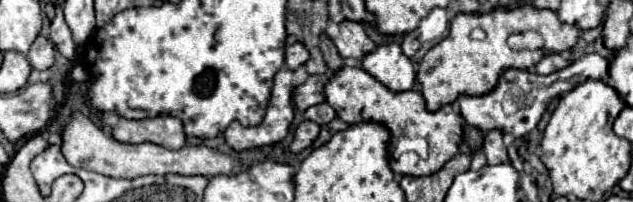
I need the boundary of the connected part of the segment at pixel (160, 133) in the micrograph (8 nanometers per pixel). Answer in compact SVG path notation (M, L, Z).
M105 112L101 122L103 128L119 142L127 142L127 144L153 142L169 150L179 150L181 146L185 146L183 124L179 118L173 116L127 120L117 116L115 112Z

